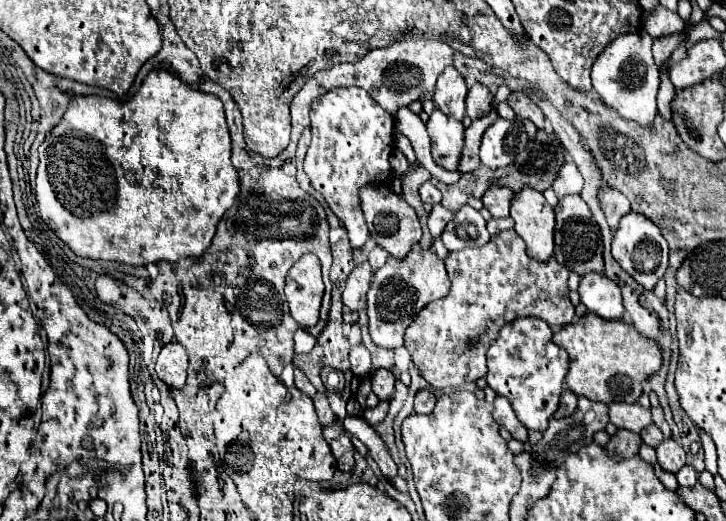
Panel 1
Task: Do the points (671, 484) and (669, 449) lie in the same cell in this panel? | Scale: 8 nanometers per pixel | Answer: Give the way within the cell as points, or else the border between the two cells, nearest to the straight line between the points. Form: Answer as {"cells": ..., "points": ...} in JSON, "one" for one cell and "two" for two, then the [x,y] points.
{"cells":"two","points":[[658,464],[661,466],[661,469],[676,474]]}

